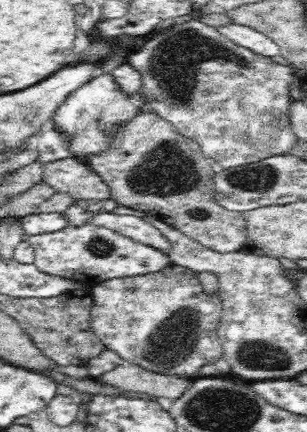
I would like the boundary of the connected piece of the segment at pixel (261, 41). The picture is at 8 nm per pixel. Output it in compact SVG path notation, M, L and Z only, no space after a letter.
M230 24L217 27L219 33L241 47L265 57L280 55L280 47L263 32L246 25Z

